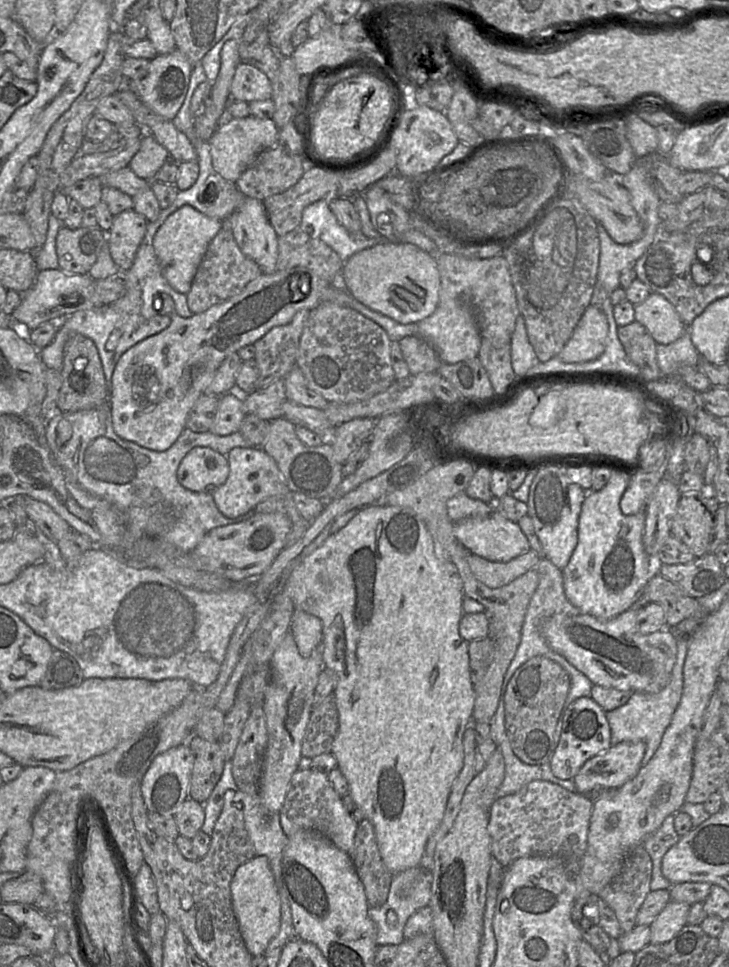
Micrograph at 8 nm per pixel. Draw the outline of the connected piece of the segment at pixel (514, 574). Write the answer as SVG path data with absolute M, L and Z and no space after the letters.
M529 550L508 562L494 562L467 551L467 562L478 580L491 588L504 586L528 570L540 560L537 552Z

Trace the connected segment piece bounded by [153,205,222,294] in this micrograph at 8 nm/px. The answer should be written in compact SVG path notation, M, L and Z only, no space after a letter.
M184 205L166 218L153 238L153 247L162 274L174 290L183 294L189 292L208 245L221 228L220 220L207 217L189 205Z

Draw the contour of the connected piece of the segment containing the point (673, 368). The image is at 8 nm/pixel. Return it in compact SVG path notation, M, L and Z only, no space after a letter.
M685 333L678 340L664 345L656 345L657 363L664 375L675 375L684 366L693 366L698 362L699 352L693 345L689 334Z

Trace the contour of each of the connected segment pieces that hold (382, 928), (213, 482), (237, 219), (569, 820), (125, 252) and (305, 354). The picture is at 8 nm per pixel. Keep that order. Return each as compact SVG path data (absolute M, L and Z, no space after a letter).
M414 867L393 875L386 901L380 906L370 908L368 915L377 928L378 945L399 945L403 940L404 926L419 909L427 907L431 897L431 872L422 867Z
M195 447L181 460L177 480L186 489L199 493L213 493L227 479L227 457L208 447Z
M245 196L229 216L229 228L242 253L256 262L263 273L276 271L279 236L262 201Z
M535 780L518 792L497 798L490 810L488 832L493 859L503 867L528 856L555 856L565 859L574 871L585 853L594 800L572 793L562 786Z
M133 209L114 215L112 226L107 231L107 243L111 257L120 271L132 266L147 224L148 221Z
M334 302L322 303L311 310L303 329L296 367L303 373L307 385L329 402L351 403L370 398L396 380L391 362L391 339L387 332L373 320L355 309Z

